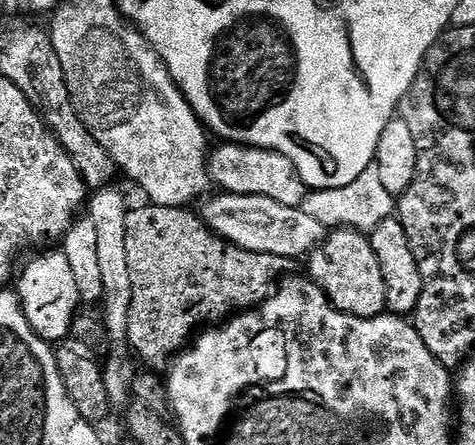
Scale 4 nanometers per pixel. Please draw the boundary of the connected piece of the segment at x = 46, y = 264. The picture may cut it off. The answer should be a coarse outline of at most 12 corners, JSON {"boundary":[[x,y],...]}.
{"boundary":[[55,249],[22,264],[29,325],[58,344],[81,308],[69,257]]}

